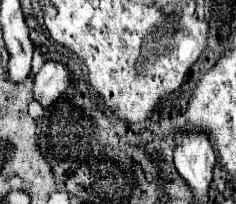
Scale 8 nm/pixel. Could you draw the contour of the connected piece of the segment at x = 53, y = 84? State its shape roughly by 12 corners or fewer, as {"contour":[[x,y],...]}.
{"contour":[[45,61],[33,97],[49,107],[71,83],[71,69]]}

